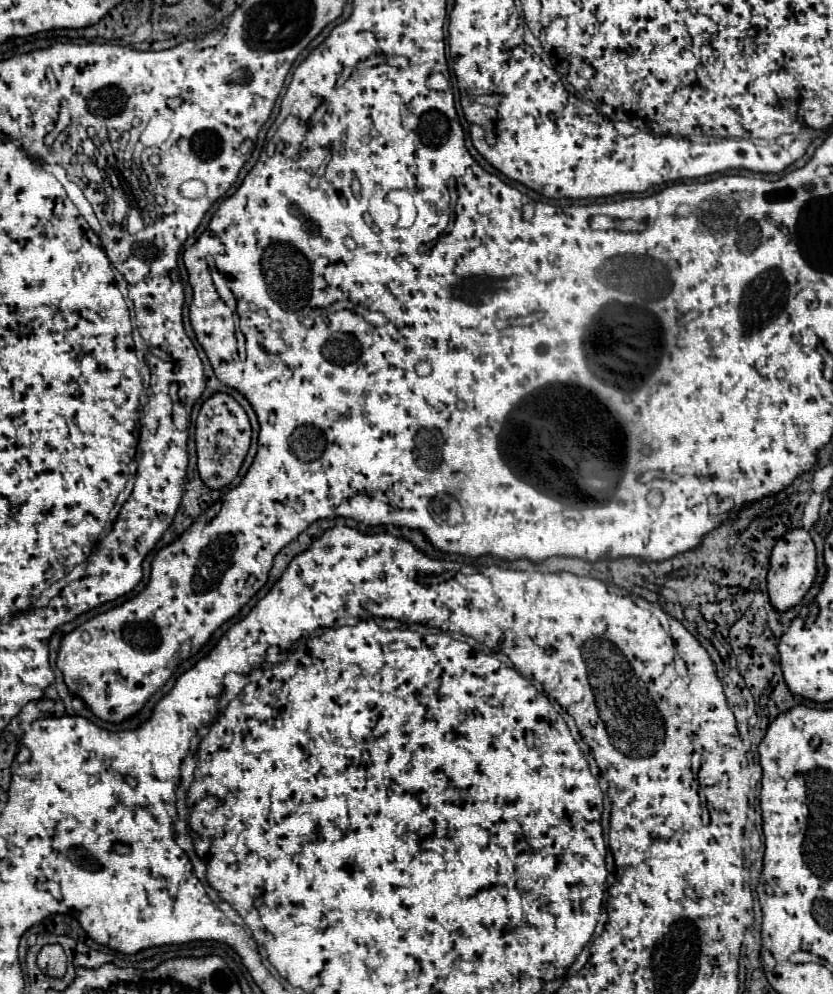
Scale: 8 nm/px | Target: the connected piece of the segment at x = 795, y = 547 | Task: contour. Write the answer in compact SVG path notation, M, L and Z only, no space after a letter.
M791 529L775 543L769 559L769 573L767 573L767 591L775 609L787 611L795 607L809 591L817 573L815 555L817 555L815 545L811 541L811 535L805 529Z

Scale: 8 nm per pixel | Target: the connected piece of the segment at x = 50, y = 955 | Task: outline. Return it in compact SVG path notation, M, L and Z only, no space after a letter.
M45 945L37 955L37 965L47 977L63 977L65 975L65 953L61 945Z

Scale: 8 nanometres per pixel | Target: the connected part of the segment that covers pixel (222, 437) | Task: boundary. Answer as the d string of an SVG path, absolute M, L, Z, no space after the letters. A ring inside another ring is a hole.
M215 393L201 405L197 417L195 441L197 441L197 457L199 457L199 475L205 485L209 485L211 489L219 489L223 485L229 485L237 477L248 453L251 436L249 417L245 409L231 395ZM217 467L219 467L219 477L217 477Z

